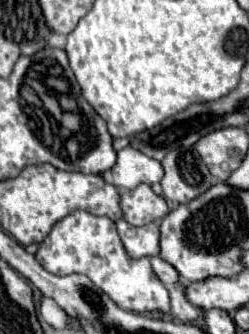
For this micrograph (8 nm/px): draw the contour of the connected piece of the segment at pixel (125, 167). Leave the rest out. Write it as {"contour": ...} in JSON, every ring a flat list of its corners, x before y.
{"contour":[[123,148,117,152,117,164,103,174,103,178,117,188,135,188,139,184,155,184,163,176,161,162,137,152,133,148]]}

